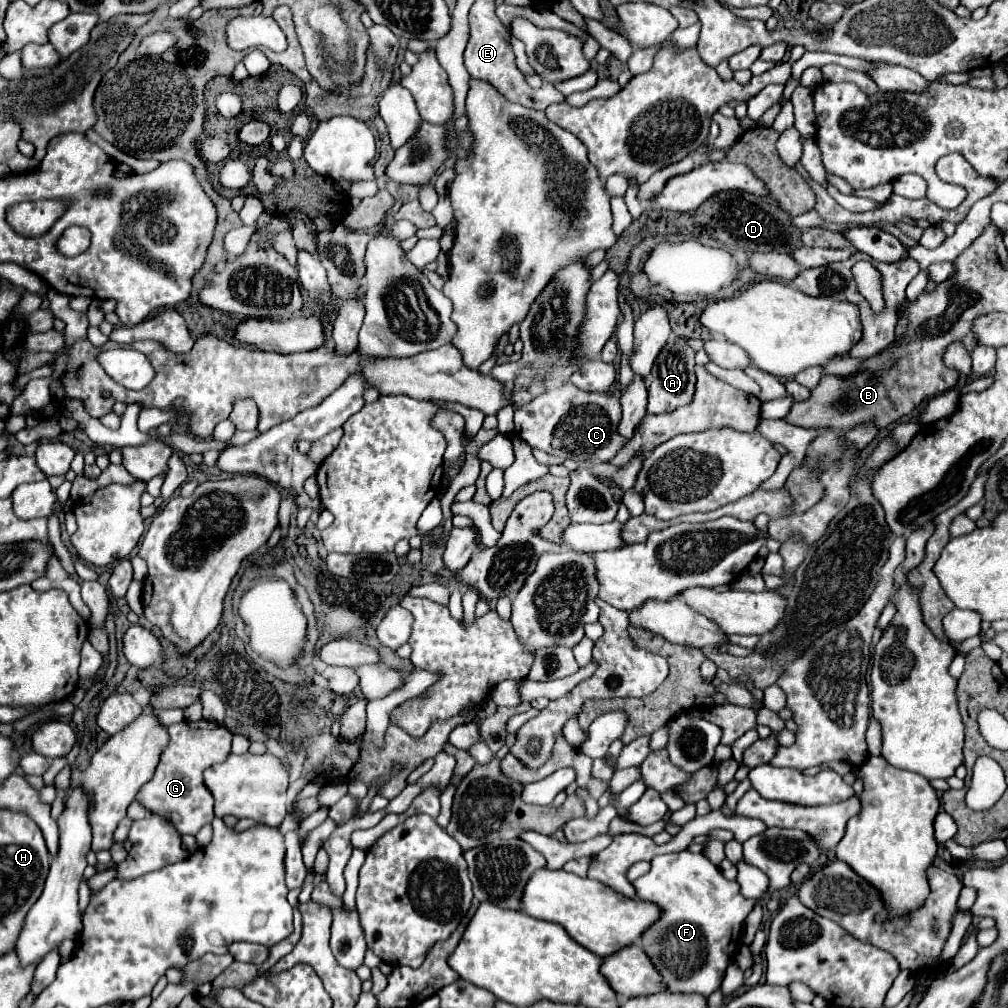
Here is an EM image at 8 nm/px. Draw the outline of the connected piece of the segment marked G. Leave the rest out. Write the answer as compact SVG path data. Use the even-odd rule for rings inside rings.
M207 719L181 721L165 729L169 733L169 743L159 757L153 779L139 789L135 799L151 815L167 817L181 835L195 835L205 823L213 821L213 795L203 783L203 771L227 759L231 753L231 733L227 727Z

